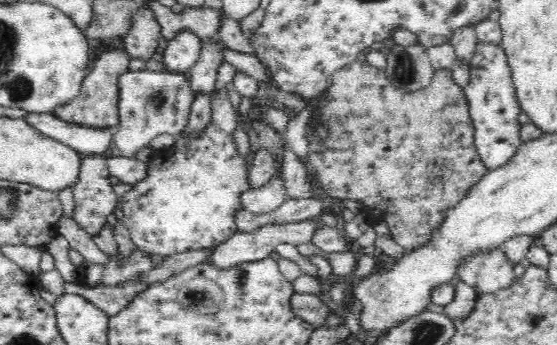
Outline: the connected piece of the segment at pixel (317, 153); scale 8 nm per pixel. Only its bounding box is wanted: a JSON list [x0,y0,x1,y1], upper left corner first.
[305,61,488,254]

